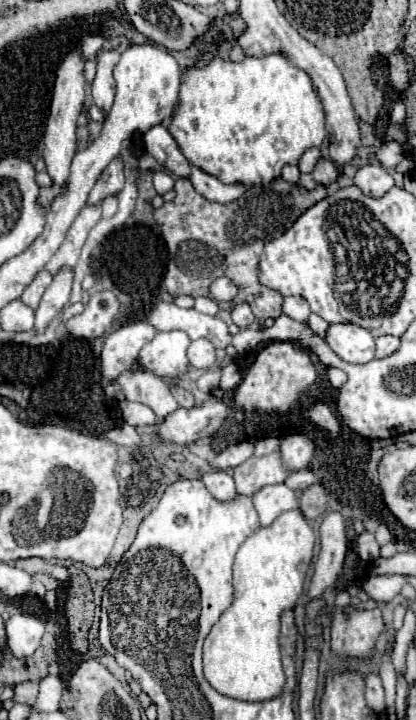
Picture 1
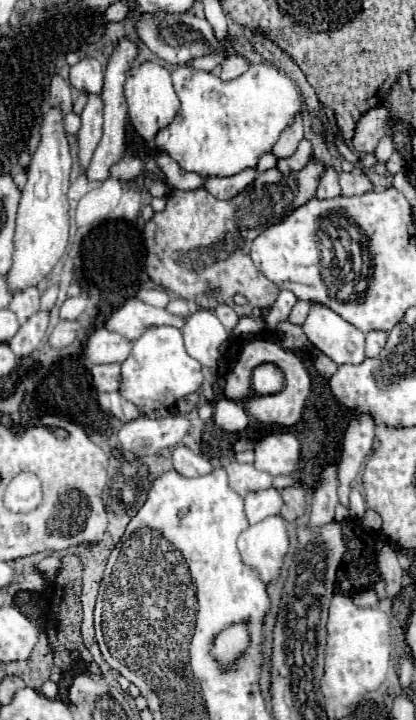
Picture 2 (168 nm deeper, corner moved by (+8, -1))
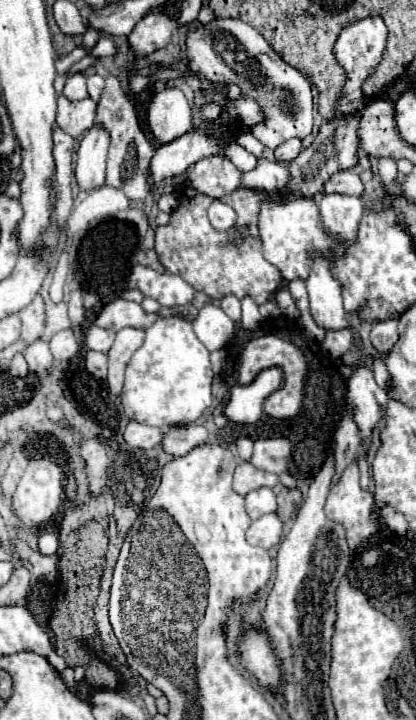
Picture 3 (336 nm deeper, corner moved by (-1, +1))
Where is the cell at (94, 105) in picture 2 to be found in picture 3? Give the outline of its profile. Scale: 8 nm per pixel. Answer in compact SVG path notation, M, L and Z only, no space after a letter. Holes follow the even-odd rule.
M91 127L77 151L75 163L75 179L79 191L97 189L105 183L107 149L109 149L109 133L101 127Z

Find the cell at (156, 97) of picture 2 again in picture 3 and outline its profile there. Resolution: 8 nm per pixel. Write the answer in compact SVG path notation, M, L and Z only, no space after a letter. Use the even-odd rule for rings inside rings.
M181 89L159 91L147 111L149 127L161 143L175 141L193 129L193 109Z

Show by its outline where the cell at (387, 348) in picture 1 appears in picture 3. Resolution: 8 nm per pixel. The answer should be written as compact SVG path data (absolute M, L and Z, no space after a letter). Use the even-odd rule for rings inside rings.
M385 319L379 321L373 329L371 329L371 343L377 351L387 353L399 339L397 333L397 319Z

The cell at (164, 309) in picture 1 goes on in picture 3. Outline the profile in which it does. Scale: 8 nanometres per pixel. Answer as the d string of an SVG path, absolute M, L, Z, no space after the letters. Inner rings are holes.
M115 299L111 303L107 303L95 317L95 325L109 329L109 331L119 331L123 327L141 327L147 329L151 327L159 317L147 315L139 303L133 301L125 301L125 299Z

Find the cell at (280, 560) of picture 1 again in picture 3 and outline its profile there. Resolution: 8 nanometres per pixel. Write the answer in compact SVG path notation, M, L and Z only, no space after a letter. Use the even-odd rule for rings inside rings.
M275 513L255 519L247 529L247 541L263 549L271 549L273 545L277 545L281 541L281 535L283 535L283 523Z

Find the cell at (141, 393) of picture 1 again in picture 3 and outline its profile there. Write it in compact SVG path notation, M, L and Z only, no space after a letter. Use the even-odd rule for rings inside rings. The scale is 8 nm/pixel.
M85 351L85 369L95 379L105 379L107 377L107 355L97 353L97 351Z

